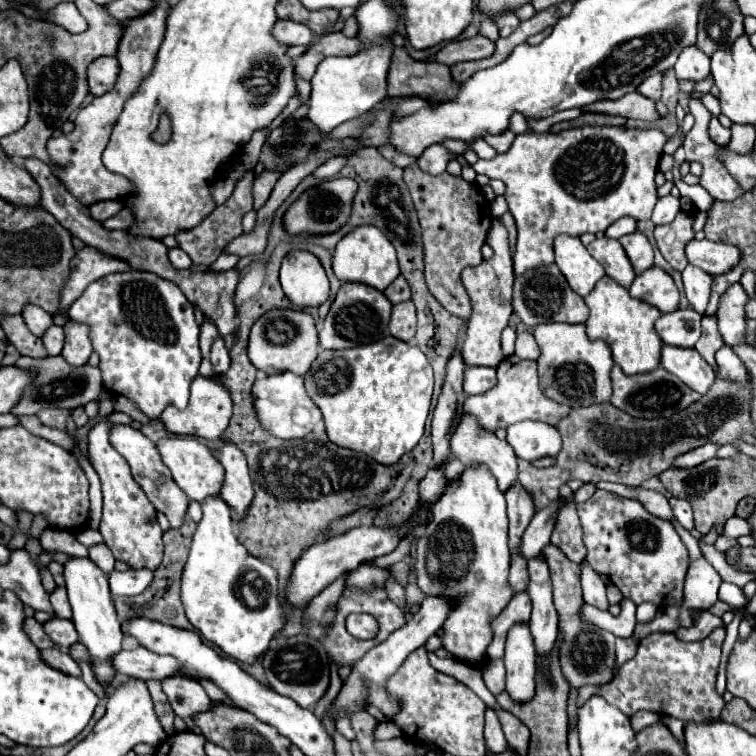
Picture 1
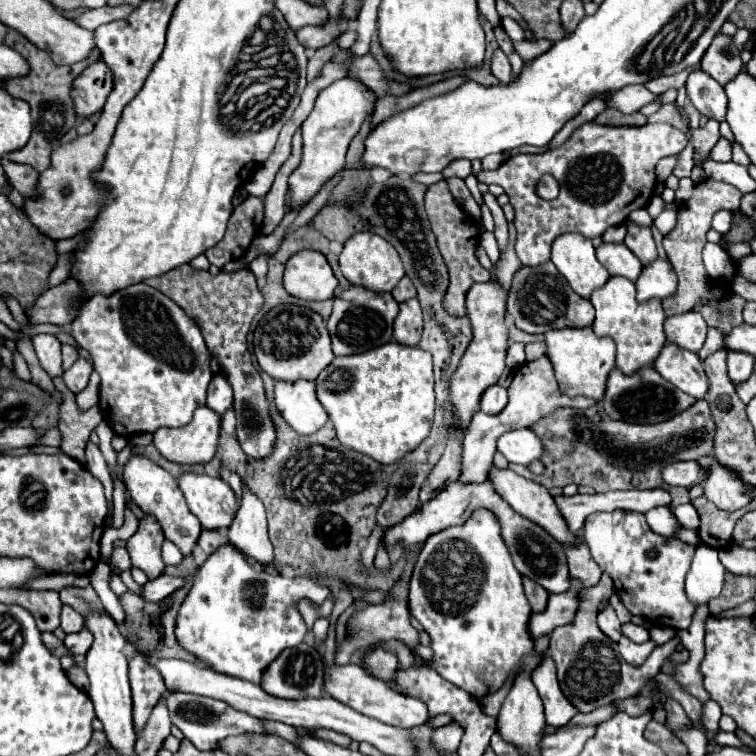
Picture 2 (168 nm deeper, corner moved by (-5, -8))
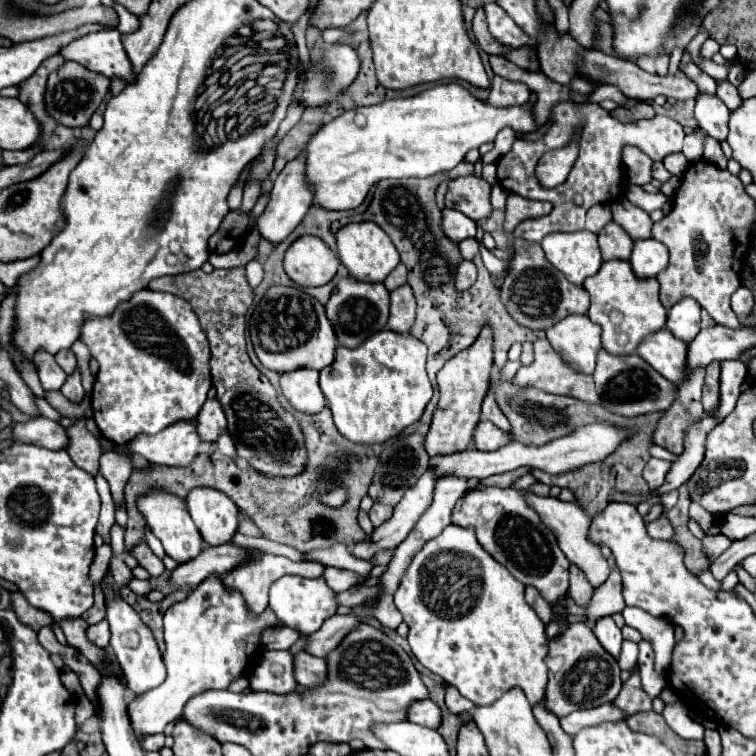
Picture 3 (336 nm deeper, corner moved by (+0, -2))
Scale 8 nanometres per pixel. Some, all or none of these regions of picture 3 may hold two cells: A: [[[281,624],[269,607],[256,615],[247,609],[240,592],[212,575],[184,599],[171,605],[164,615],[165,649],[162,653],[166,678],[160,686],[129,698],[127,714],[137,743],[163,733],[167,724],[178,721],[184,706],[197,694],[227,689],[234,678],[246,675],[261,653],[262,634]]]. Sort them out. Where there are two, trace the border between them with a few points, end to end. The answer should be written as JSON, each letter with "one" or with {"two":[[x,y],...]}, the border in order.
{"A":"one"}

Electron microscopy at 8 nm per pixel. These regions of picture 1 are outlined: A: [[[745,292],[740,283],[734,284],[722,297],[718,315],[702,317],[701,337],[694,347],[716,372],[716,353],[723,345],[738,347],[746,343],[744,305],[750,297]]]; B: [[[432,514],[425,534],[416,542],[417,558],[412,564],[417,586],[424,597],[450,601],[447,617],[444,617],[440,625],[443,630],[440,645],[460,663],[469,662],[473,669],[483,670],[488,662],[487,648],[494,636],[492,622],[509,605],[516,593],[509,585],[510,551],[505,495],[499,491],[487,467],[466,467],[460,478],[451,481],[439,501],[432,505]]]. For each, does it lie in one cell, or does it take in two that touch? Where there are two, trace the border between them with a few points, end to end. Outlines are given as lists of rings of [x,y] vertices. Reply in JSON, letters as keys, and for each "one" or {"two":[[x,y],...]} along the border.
{"A":{"two":[[716,316],[717,328],[724,344]]},"B":"one"}

